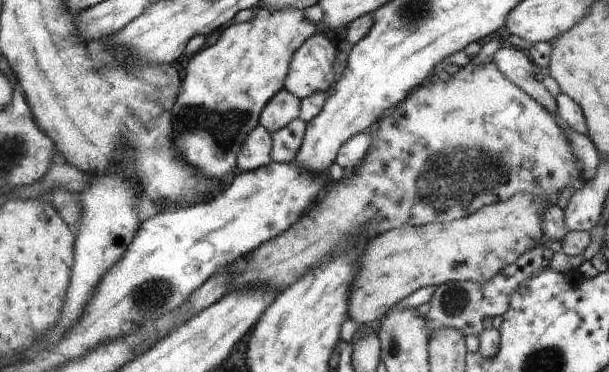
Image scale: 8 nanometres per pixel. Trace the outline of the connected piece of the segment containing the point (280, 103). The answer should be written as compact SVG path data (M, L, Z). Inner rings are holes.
M283 88L260 113L260 124L272 134L300 117L301 99Z

